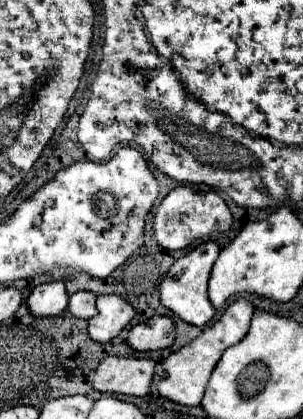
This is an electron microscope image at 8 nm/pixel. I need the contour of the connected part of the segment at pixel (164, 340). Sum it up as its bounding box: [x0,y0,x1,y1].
[129,316,175,352]

